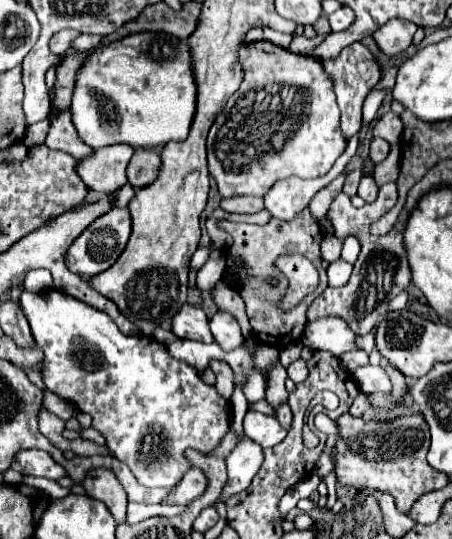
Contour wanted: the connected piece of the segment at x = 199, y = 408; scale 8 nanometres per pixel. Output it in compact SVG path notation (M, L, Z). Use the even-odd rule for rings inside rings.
M24 290L20 304L30 322L32 336L44 352L42 380L46 388L66 402L72 402L80 412L92 416L92 428L106 438L108 450L132 470L142 486L174 490L192 468L184 456L186 448L210 454L220 446L230 428L230 402L222 398L214 386L202 382L194 366L172 358L164 344L150 336L124 336L108 314L60 290L42 294Z

